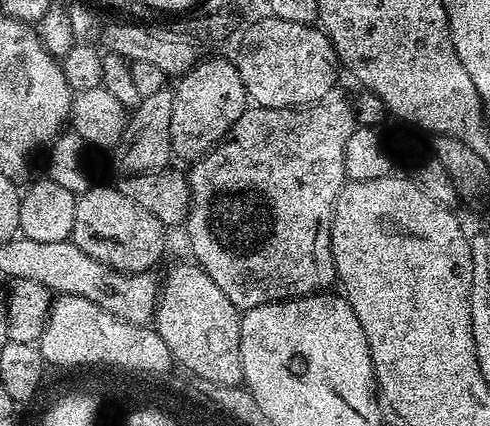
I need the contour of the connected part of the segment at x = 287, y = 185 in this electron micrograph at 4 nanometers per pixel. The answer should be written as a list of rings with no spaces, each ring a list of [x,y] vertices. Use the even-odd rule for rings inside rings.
[[[331,92],[330,96],[305,107],[293,109],[260,109],[247,107],[240,119],[230,129],[228,136],[214,146],[209,153],[197,158],[194,165],[188,169],[190,183],[190,210],[184,222],[186,237],[190,240],[190,249],[194,252],[193,260],[210,276],[212,283],[228,295],[230,302],[240,311],[267,305],[273,301],[288,301],[295,297],[308,297],[319,291],[326,291],[336,281],[330,232],[334,222],[334,204],[340,195],[342,186],[347,184],[346,168],[344,167],[344,147],[348,147],[348,139],[356,128],[355,106],[338,94]]]

